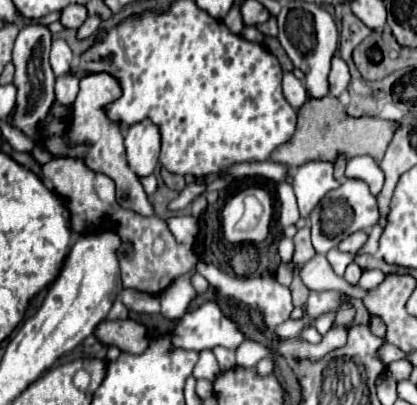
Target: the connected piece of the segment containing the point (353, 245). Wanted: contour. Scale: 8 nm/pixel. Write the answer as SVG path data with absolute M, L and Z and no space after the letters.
M357 231L357 233L349 235L349 237L345 237L345 239L339 243L339 249L345 251L345 253L355 255L355 253L359 253L359 249L365 245L365 241L367 241L367 233L365 233L365 231Z

